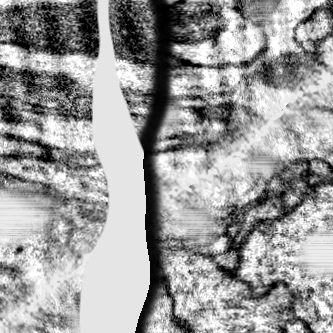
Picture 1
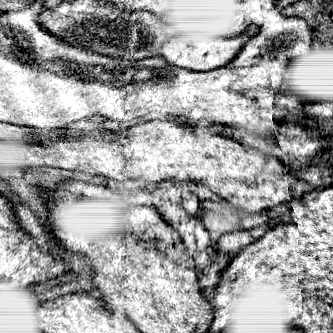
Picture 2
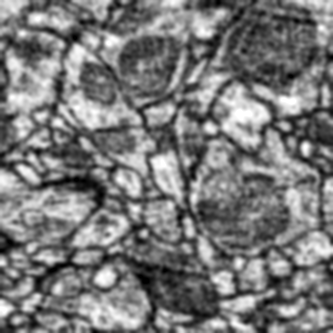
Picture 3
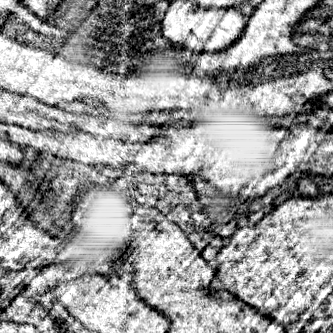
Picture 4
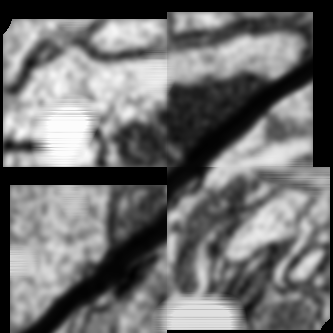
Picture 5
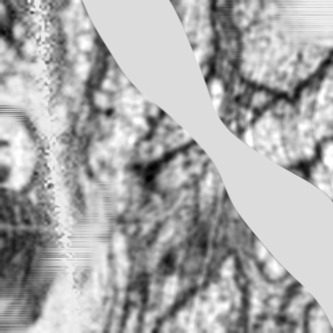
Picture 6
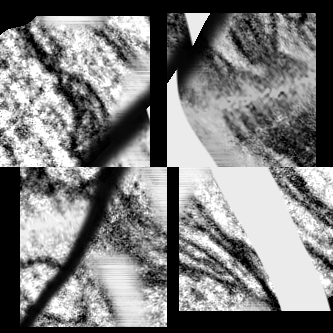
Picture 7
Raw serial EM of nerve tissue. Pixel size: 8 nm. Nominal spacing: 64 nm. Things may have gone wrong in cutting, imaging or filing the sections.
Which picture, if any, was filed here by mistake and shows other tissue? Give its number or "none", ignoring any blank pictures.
3

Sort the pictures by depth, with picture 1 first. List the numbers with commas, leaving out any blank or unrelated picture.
1, 7, 6, 4, 2, 5

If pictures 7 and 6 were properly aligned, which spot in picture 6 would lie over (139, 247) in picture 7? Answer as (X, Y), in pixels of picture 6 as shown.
(194, 244)

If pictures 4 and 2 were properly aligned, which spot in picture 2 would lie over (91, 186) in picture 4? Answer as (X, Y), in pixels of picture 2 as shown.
(89, 193)

